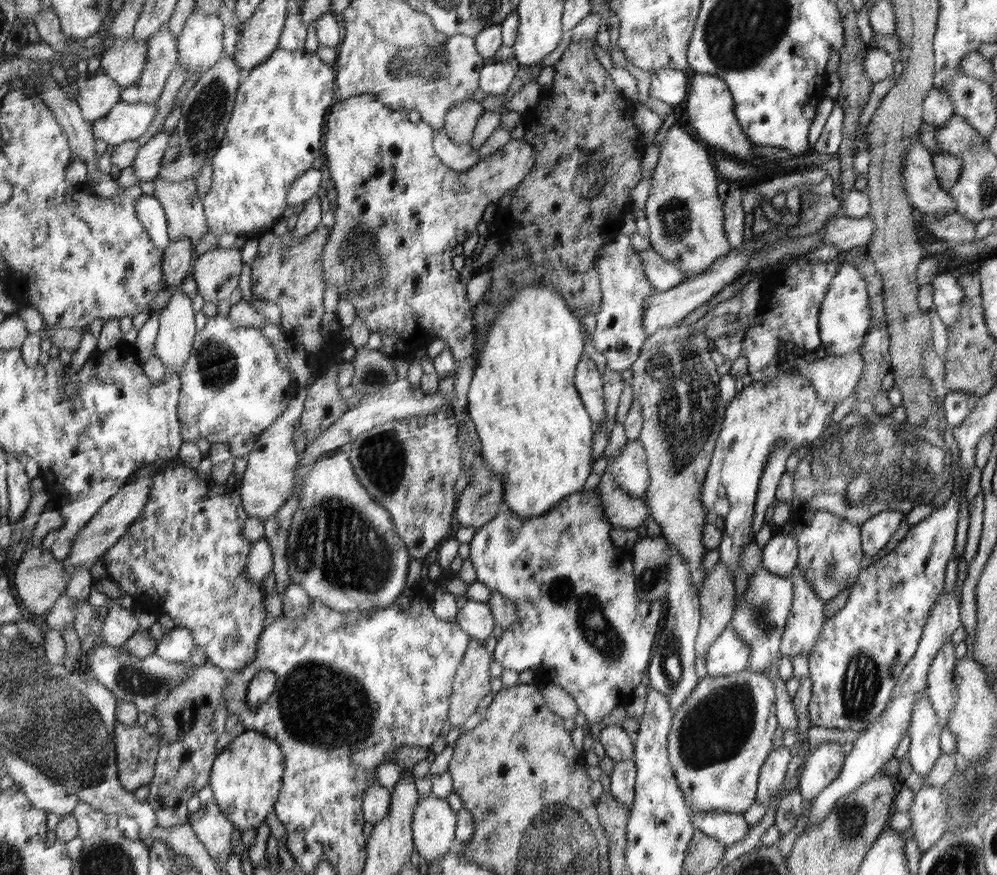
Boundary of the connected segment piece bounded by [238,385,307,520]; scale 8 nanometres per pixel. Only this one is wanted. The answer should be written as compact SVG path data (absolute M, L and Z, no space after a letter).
M299 385L298 390L296 397L290 400L286 413L280 416L270 429L264 431L256 443L255 449L248 453L248 460L246 460L248 466L238 485L242 506L250 517L256 516L260 520L266 520L268 517L275 516L284 504L287 504L295 490L294 479L301 457L300 452L295 448L295 427L303 414L307 398L305 386Z

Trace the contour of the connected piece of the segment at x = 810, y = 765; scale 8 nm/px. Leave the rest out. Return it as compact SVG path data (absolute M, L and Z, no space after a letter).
M822 742L808 753L798 780L803 804L812 802L814 797L819 796L836 780L846 758L842 744L835 742Z

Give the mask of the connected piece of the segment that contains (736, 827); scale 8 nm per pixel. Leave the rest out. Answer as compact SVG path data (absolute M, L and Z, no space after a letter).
M693 812L692 822L708 836L719 839L726 846L732 846L744 840L750 832L751 826L746 822L743 814L728 812Z

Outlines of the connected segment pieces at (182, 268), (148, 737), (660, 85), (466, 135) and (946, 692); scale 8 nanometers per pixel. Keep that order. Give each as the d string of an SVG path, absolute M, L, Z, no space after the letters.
M188 237L174 239L163 250L163 273L166 275L168 289L180 287L182 280L190 275L194 250L192 241Z
M139 725L115 728L115 747L118 751L119 781L133 793L155 778L160 740L157 734L149 734Z
M655 70L651 73L649 94L674 107L685 101L690 77L690 73L678 70Z
M473 98L468 101L460 101L460 103L452 105L443 130L456 144L468 142L471 140L478 119L484 111L482 103Z
M946 639L946 643L942 643L942 647L936 653L936 658L932 659L926 678L928 697L934 705L942 730L948 726L950 711L956 705L957 696L952 675L957 661L954 649L952 639Z

